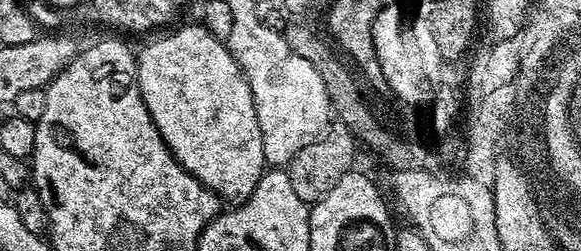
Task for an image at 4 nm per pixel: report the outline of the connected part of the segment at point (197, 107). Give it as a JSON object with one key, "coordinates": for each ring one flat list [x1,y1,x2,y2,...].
{"coordinates":[[200,23,189,24,186,28,181,28,178,32,173,32,170,36,165,36,162,40,153,40,141,53,135,56,135,75,137,77,137,89,141,92,141,102,145,105,145,110,149,119,153,121,154,127,161,135,162,142,169,148,169,153,191,173,197,181,205,188,210,188,222,201,240,202,248,198,253,193,255,186,261,181,261,177,267,171,265,155,263,154,263,134,259,130,259,118,255,114,255,102,249,89,249,83,245,80,245,75,237,67,236,60,229,55,226,45,209,32,209,29]]}

